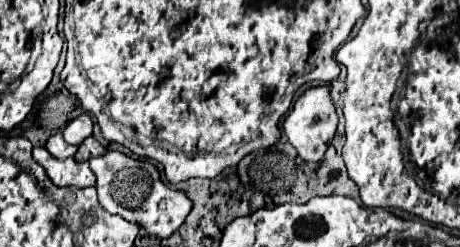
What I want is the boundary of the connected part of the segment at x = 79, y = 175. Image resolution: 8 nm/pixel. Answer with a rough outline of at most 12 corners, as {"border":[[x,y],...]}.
{"border":[[44,148],[34,160],[56,186],[86,188],[96,178],[88,162],[56,160]]}

